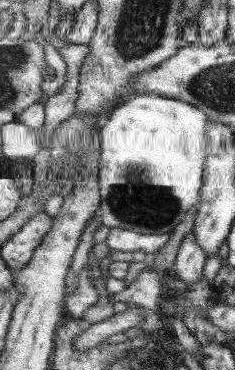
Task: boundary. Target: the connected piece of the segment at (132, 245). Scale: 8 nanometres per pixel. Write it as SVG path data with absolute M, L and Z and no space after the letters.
M114 227L110 230L105 244L115 251L128 253L143 251L147 256L151 256L159 252L170 241L170 236L170 233L149 235L130 229Z

